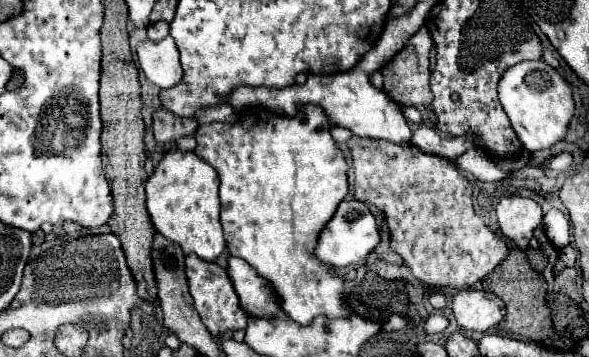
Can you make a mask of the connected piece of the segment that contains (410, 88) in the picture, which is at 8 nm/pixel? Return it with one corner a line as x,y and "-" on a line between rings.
423,26
419,28
419,32
409,40
409,44
395,54
383,68
381,74
385,78
385,86
383,90
391,96
391,100
395,100
399,106
423,106
423,104
431,104
433,94
429,90
429,50
433,46
433,38
429,34
429,30

